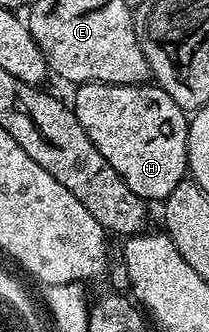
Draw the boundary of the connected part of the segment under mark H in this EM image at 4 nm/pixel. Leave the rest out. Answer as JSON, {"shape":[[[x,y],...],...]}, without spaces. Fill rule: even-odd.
{"shape":[[[80,83],[74,88],[75,103],[73,102],[73,110],[77,121],[81,125],[81,129],[85,129],[85,133],[89,137],[89,141],[93,141],[95,148],[105,157],[109,164],[113,165],[113,169],[124,179],[125,184],[133,191],[140,195],[146,201],[162,201],[169,197],[169,193],[173,193],[173,189],[177,189],[177,185],[184,182],[187,170],[187,128],[189,126],[188,112],[182,111],[177,105],[177,101],[173,101],[173,97],[169,97],[169,93],[165,93],[165,89],[161,89],[157,85],[109,85],[108,83]]]}

